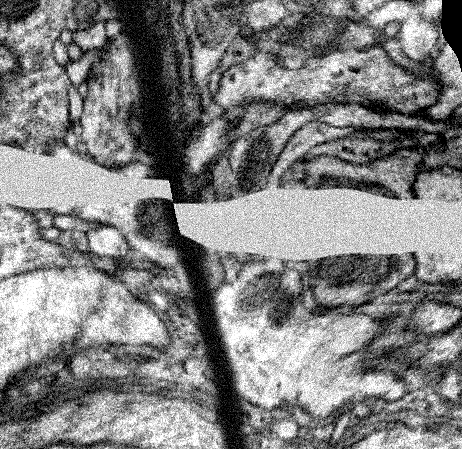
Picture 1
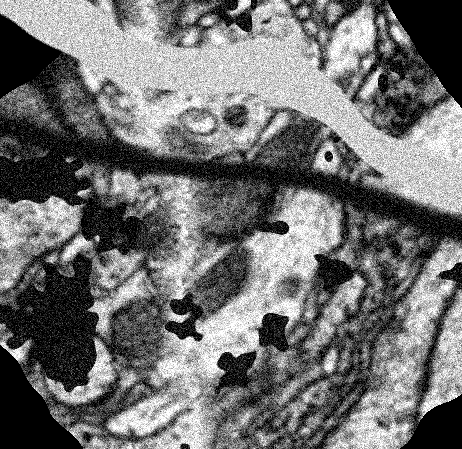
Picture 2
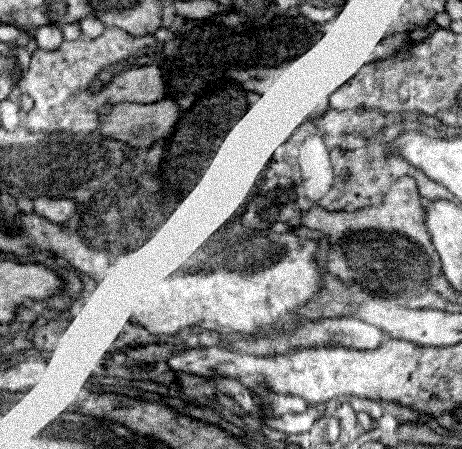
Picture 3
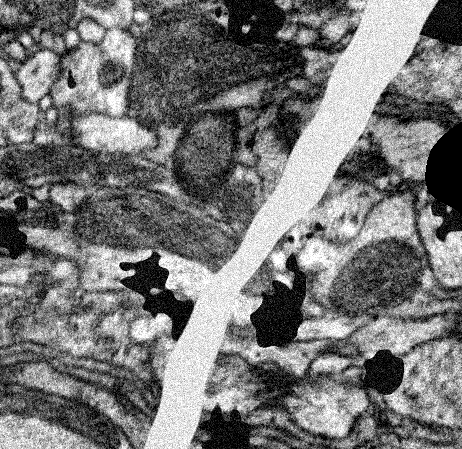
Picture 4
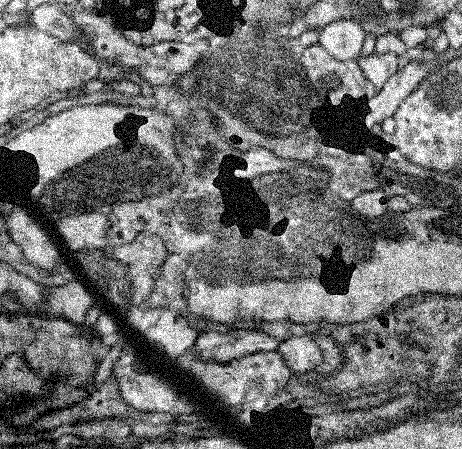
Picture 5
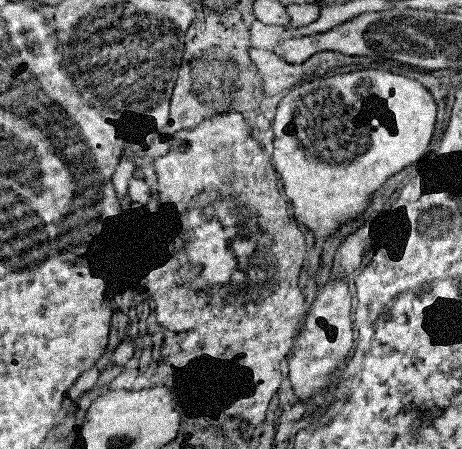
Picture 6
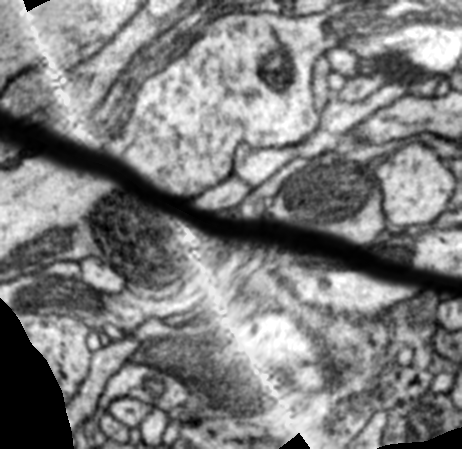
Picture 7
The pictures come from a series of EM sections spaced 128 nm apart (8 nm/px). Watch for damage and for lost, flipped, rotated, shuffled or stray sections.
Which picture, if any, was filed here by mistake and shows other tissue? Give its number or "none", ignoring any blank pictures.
6

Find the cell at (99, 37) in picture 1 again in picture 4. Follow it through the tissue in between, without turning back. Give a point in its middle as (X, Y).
(51, 41)

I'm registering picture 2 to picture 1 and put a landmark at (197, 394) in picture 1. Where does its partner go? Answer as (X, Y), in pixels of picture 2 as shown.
(382, 300)

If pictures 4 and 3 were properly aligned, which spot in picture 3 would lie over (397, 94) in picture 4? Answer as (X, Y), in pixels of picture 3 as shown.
(376, 89)

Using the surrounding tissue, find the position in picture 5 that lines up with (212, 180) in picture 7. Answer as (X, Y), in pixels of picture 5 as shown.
(198, 343)

